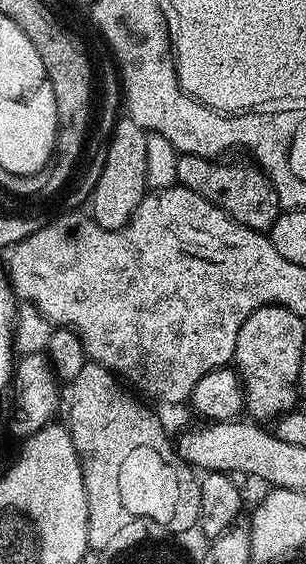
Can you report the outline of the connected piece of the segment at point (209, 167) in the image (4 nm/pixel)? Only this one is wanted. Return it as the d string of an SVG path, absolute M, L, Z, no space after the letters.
M180 154L177 162L178 185L197 192L197 196L201 196L212 202L217 208L221 208L234 222L240 222L242 226L248 226L251 230L270 231L272 224L277 221L281 213L276 183L271 183L255 166L238 166L235 162L219 161L223 160L202 158L196 154Z

